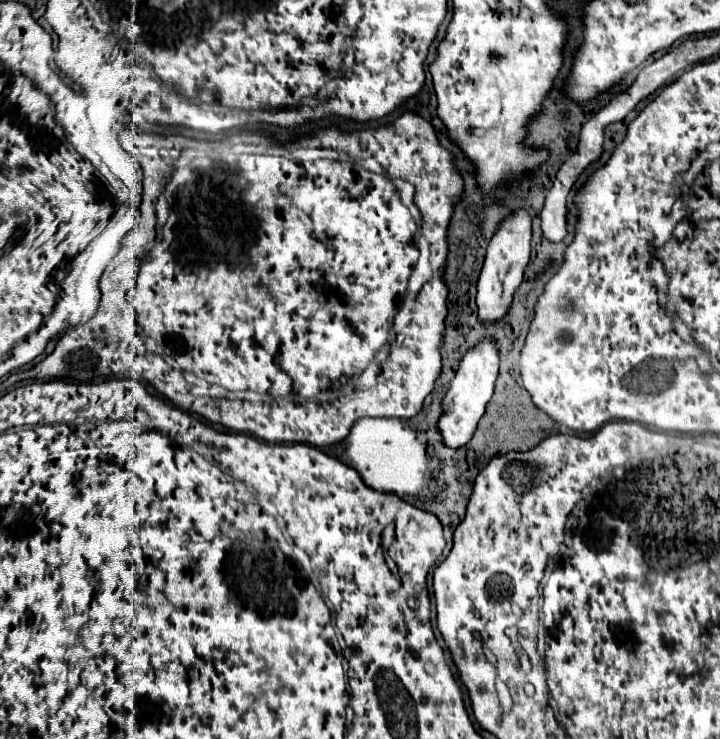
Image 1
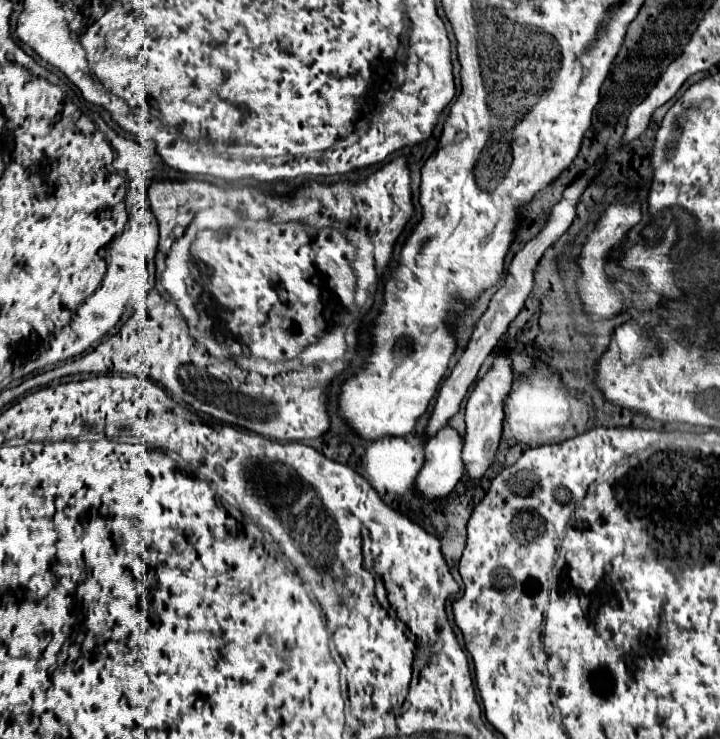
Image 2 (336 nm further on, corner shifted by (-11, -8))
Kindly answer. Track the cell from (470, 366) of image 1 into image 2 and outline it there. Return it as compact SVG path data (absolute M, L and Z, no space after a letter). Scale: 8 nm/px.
M449 424L443 426L425 446L425 466L415 480L415 490L431 500L453 492L465 472L461 450L461 434Z

